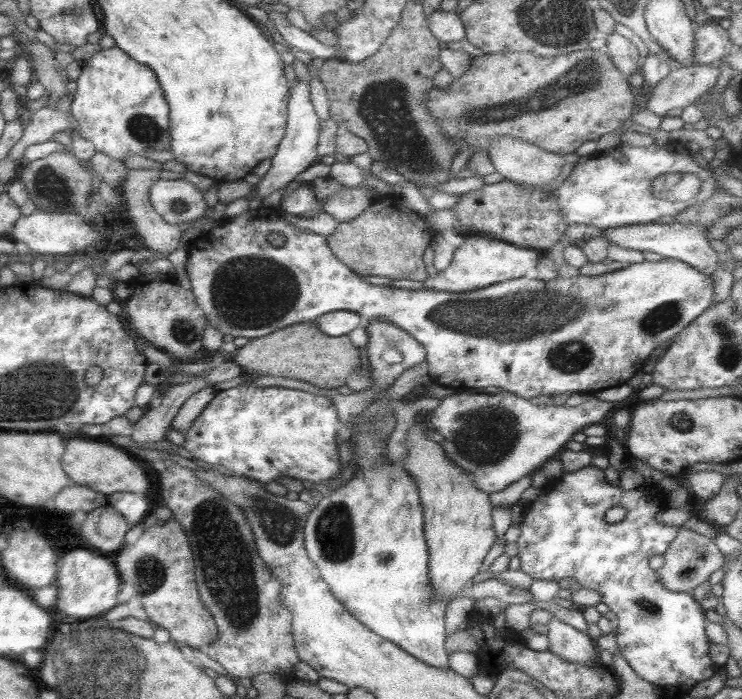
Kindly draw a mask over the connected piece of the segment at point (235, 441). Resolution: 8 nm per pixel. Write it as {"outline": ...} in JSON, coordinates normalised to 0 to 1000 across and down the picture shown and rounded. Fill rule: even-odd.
{"outline":[[[319,551],[305,558],[291,557],[271,592],[255,607],[244,638],[272,667],[298,670],[303,675],[330,681],[349,691],[360,691],[384,681],[441,692],[460,674],[456,639],[451,631],[457,601],[438,565],[422,565],[406,558],[381,554]]]}

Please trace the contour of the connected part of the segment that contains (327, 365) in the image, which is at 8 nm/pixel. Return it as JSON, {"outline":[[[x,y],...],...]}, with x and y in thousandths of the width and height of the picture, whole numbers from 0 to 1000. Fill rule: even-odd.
{"outline":[[[425,459],[394,464],[352,484],[334,486],[313,516],[344,538],[381,538],[414,546],[427,555],[464,558],[465,542],[485,521],[482,499],[464,481],[434,478]]]}

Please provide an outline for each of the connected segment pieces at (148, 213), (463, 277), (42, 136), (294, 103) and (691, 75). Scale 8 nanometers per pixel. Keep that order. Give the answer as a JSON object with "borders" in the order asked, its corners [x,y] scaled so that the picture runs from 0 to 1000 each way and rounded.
{"borders":[[[[193,240],[193,243],[174,242],[170,245],[170,253],[167,255],[163,269],[166,286],[168,288],[168,298],[171,299],[171,312],[179,320],[179,329],[185,332],[185,338],[193,343],[195,355],[212,361],[216,368],[224,368],[233,358],[244,353],[244,335],[248,329],[257,325],[257,318],[249,318],[244,320],[225,320],[201,292],[198,278],[201,278],[201,266],[209,263],[214,258],[214,245],[206,243],[206,240]]],[[[637,336],[627,340],[619,353],[612,355],[600,386],[589,388],[585,395],[577,395],[575,415],[609,421],[639,418],[662,406],[702,398],[710,386],[722,382],[724,373],[721,355],[699,355],[694,349],[664,343],[659,338]]],[[[55,153],[40,163],[42,170],[34,176],[30,192],[23,203],[12,212],[9,225],[28,235],[31,232],[31,215],[42,206],[55,206],[66,200],[67,193],[85,187],[94,182],[94,166],[92,159],[78,159]]],[[[398,114],[392,119],[389,136],[387,136],[387,169],[384,189],[379,202],[371,213],[365,227],[365,236],[360,246],[350,255],[349,260],[341,266],[337,280],[345,280],[353,286],[357,280],[376,272],[389,263],[395,253],[408,246],[429,230],[427,223],[427,196],[430,196],[430,172],[422,160],[414,119]]],[[[912,93],[873,132],[869,156],[885,166],[896,166],[899,157],[923,155],[941,137],[956,130],[966,117],[969,96],[965,93]]]]}

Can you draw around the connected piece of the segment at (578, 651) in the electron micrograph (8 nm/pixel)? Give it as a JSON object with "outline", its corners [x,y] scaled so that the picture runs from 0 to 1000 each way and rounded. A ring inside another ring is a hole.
{"outline":[[[743,881],[737,890],[737,930],[770,950],[806,950],[806,936],[799,917],[791,906],[786,906],[770,894]]]}

